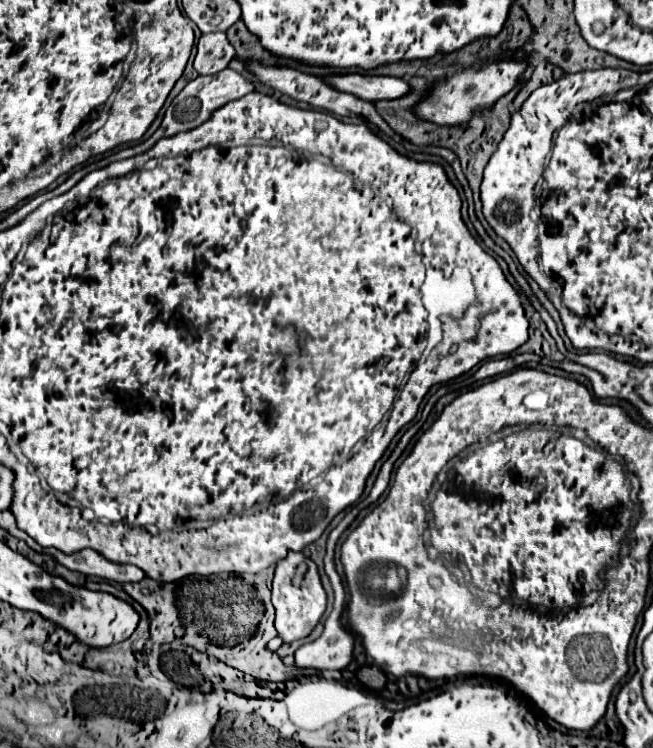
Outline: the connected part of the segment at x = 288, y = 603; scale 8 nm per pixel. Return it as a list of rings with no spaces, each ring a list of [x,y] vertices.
[[[291,552],[287,554],[287,558],[277,562],[273,578],[273,606],[277,610],[275,630],[283,638],[283,642],[295,642],[307,638],[321,620],[327,608],[327,594],[321,586],[315,562],[307,558],[303,552]]]

